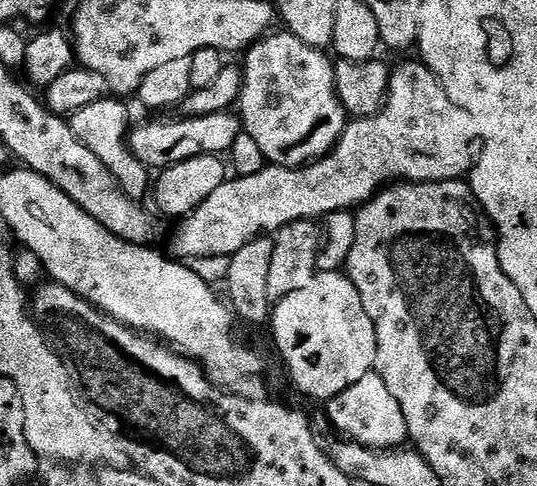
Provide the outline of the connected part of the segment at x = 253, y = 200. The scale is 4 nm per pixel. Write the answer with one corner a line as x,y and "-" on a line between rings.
413,59
391,70
384,104
374,115
349,120
340,142
328,156
310,165
301,165
298,169
268,163
262,171
258,171
258,175
225,179
222,187
218,187
218,191
214,191
206,203
199,205
177,224
180,226
172,237
171,256
176,259
206,256
232,258
236,252
242,251
242,247
246,247
246,243
265,235
275,235
282,227
295,221
316,221
329,217
331,213
355,210
393,183
455,181
463,178
474,164
472,144
475,141
478,141
476,116
459,109
450,95
446,95
440,80
423,63

